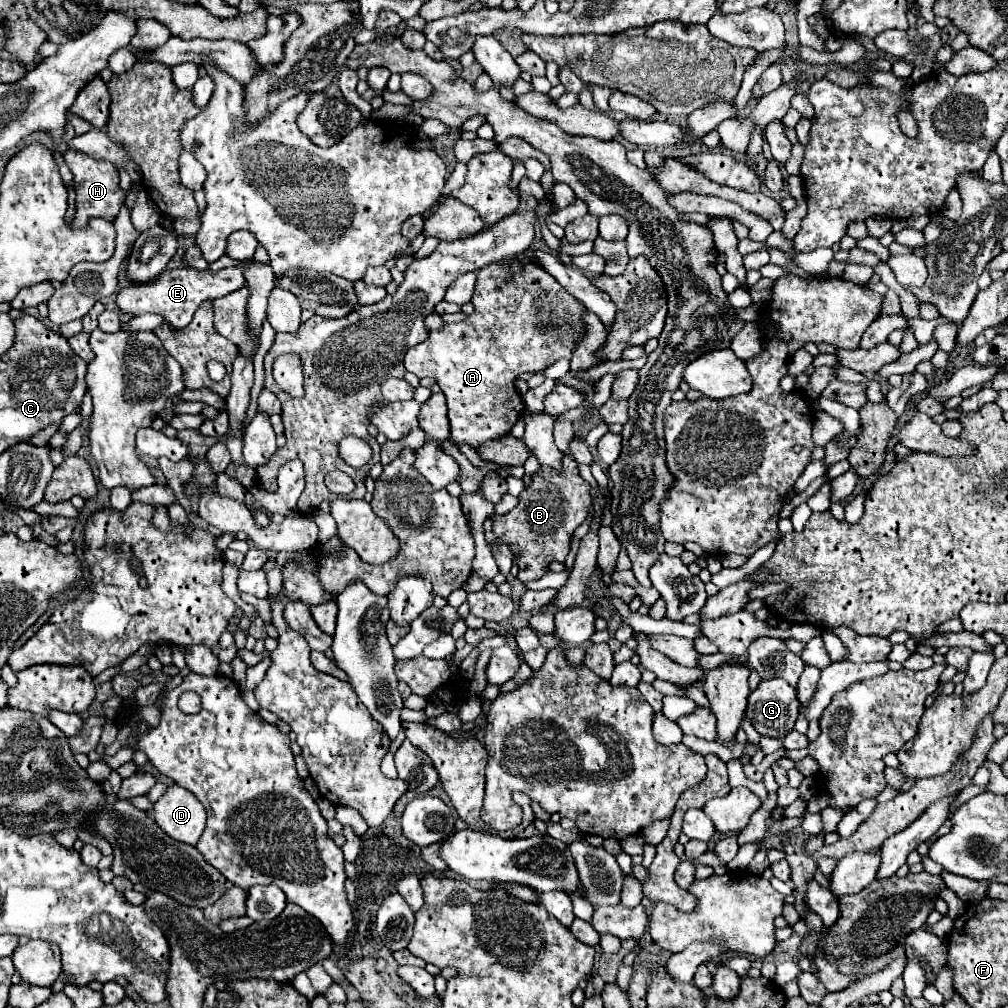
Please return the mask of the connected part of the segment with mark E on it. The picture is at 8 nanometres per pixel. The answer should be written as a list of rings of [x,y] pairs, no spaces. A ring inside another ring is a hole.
[[[182,267],[182,269],[166,269],[154,281],[148,281],[142,285],[128,285],[122,291],[118,291],[116,297],[118,297],[120,309],[124,313],[132,313],[132,315],[158,313],[172,327],[184,329],[192,321],[196,309],[202,303],[224,297],[230,291],[242,289],[244,285],[246,285],[246,277],[244,277],[242,267],[228,267],[228,269],[220,269],[220,271],[198,271],[198,269]]]

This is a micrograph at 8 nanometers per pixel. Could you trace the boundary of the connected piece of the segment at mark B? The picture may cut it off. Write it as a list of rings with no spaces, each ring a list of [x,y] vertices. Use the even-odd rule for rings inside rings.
[[[564,457],[562,471],[542,467],[532,477],[532,485],[522,491],[520,503],[510,513],[490,517],[494,523],[492,531],[496,533],[496,537],[510,543],[514,555],[518,557],[518,581],[536,581],[548,573],[548,565],[552,561],[566,561],[572,533],[586,519],[588,505],[590,485],[578,475],[576,463],[570,457]],[[560,475],[562,483],[558,483]]]

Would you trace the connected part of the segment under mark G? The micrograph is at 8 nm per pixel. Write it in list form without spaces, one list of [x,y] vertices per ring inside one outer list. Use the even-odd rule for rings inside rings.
[[[768,679],[758,685],[748,697],[746,717],[752,727],[766,737],[784,739],[800,713],[800,701],[796,697],[796,687],[788,685],[784,679]]]

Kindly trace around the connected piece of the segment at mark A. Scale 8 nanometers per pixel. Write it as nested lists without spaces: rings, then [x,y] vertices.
[[[496,263],[480,269],[472,297],[474,313],[468,315],[460,323],[446,323],[438,331],[430,331],[426,343],[418,343],[418,347],[408,349],[404,355],[406,371],[414,373],[416,377],[434,377],[440,385],[442,393],[448,401],[448,419],[450,419],[450,433],[452,441],[468,443],[472,449],[478,449],[490,439],[502,439],[510,433],[512,425],[524,413],[524,403],[520,393],[516,391],[514,383],[524,371],[542,371],[560,357],[570,359],[574,351],[574,339],[578,339],[578,331],[582,331],[582,309],[584,305],[578,303],[564,287],[558,287],[556,279],[550,279],[538,267],[530,267],[522,279],[506,281],[506,271],[496,267]]]

